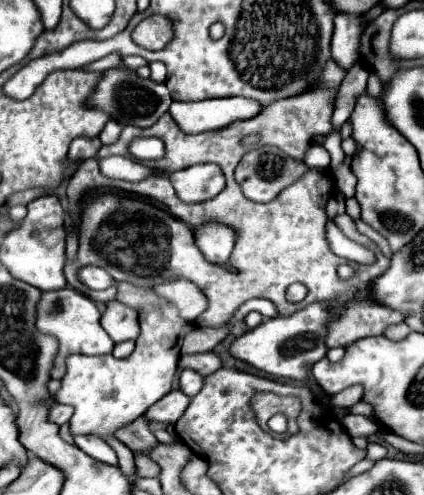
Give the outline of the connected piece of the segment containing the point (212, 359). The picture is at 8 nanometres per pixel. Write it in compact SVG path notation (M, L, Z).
M205 352L205 354L181 354L181 358L179 358L179 368L191 368L191 370L195 370L195 372L199 372L201 376L207 376L207 374L211 374L211 372L215 372L215 370L219 370L221 368L221 360L219 360L219 356L217 354L213 354L213 352Z

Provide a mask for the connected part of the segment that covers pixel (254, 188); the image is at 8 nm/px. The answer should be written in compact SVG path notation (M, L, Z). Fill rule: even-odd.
M261 146L261 148L255 148L243 156L239 166L235 168L235 180L241 184L243 194L247 198L251 198L253 202L269 202L283 188L293 184L303 174L303 170L307 170L307 166L305 168L303 166L305 166L303 162L299 162L299 160L295 162L295 158L287 156L285 152L281 152L275 146ZM273 168L275 168L275 172L273 172Z

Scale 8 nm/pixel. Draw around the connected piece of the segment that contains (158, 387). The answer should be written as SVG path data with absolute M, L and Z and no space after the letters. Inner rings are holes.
M121 282L117 300L135 308L139 312L141 334L131 356L117 360L113 355L85 356L72 355L65 360L67 372L61 378L61 388L55 398L59 404L69 404L75 408L71 424L71 434L93 434L99 438L113 436L119 428L129 426L139 418L151 404L173 390L173 376L177 372L177 354L173 354L177 342L195 328L195 324L177 316L177 310L167 300L159 298L153 290L137 288Z

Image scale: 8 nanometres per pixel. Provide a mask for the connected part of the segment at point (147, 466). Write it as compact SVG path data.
M135 454L135 466L139 470L139 477L156 477L159 474L159 466L143 454Z

